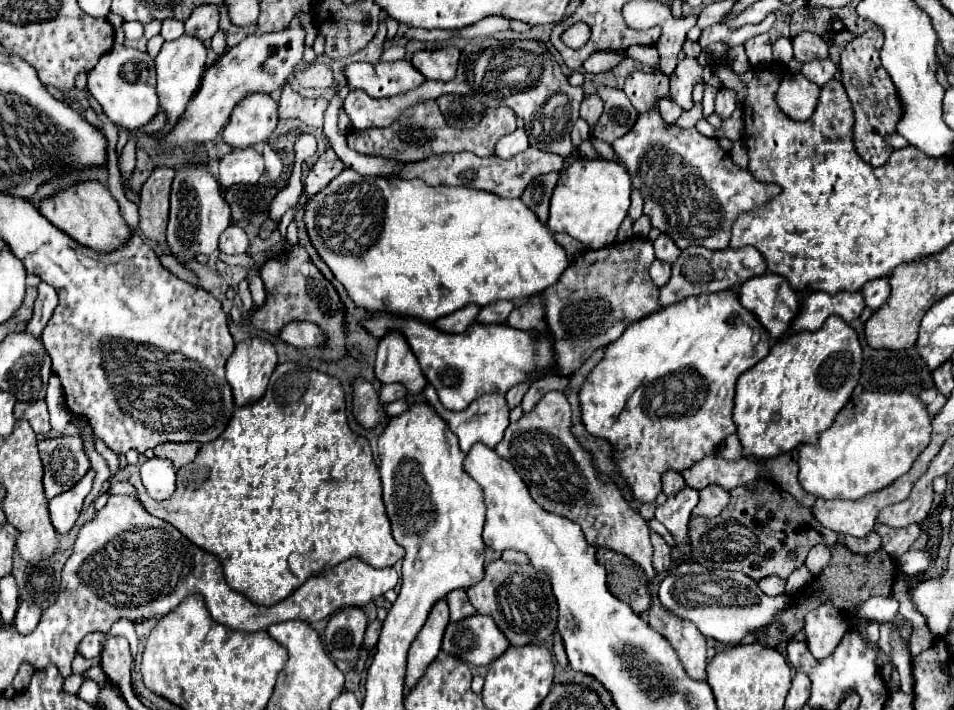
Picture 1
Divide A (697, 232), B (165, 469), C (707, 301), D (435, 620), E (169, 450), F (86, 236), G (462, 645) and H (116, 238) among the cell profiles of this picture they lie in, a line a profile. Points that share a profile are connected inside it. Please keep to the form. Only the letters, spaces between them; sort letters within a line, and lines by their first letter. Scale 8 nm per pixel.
A
B
C
D
E
F H
G

